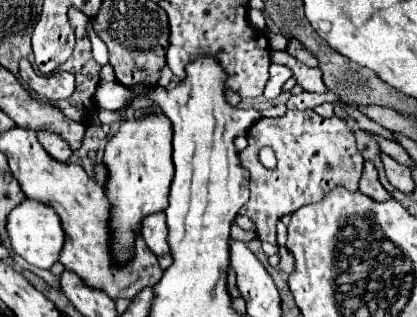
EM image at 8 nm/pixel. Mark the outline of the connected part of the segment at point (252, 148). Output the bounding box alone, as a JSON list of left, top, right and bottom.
[239,111,363,243]

